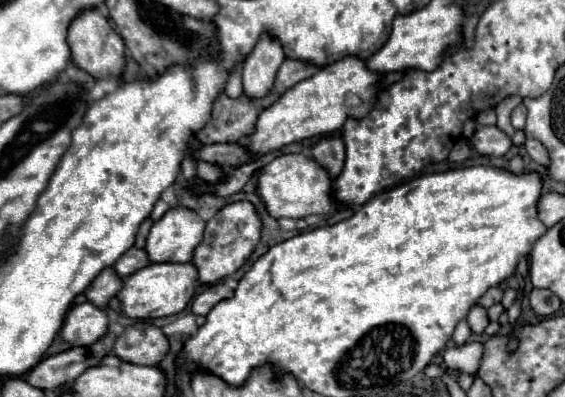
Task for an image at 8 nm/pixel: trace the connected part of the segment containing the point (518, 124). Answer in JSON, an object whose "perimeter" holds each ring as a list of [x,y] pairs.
{"perimeter":[[[519,104],[513,112],[511,112],[511,124],[515,130],[521,130],[525,126],[525,118],[527,118],[527,110],[523,104]]]}

